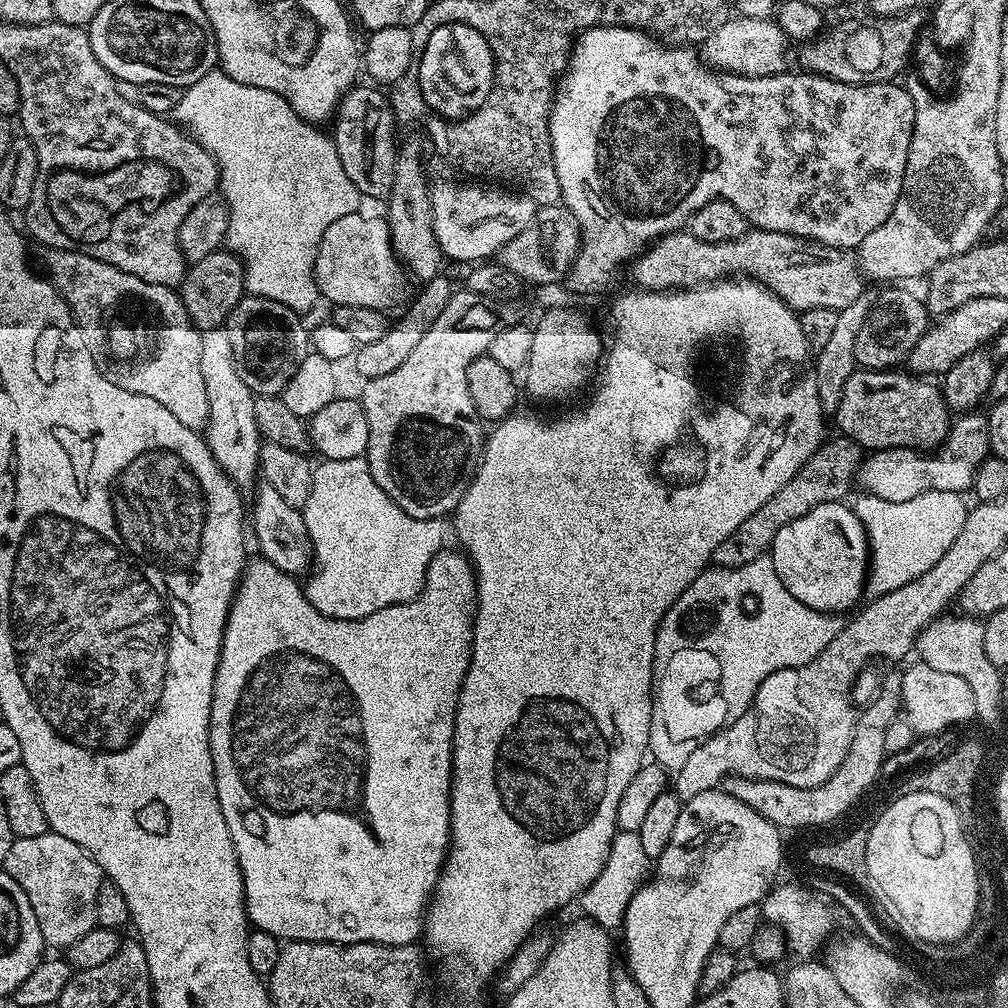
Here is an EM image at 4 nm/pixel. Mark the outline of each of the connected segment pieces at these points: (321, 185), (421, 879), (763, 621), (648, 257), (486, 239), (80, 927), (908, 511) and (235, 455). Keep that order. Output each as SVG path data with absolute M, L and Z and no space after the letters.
M213 70L206 73L198 82L194 82L189 88L181 91L178 98L178 106L174 113L175 123L187 130L201 144L201 146L216 159L216 164L220 167L219 191L222 199L228 206L228 235L226 244L231 251L240 257L244 264L244 287L251 295L261 296L274 302L282 302L290 310L307 314L315 306L316 300L321 299L320 291L316 288L316 255L322 242L322 234L326 234L326 229L330 222L338 222L338 218L346 218L346 214L354 214L361 211L362 197L360 191L350 182L350 177L346 174L346 169L342 167L342 158L338 158L336 141L331 135L328 136L317 125L308 120L303 120L295 110L278 94L270 90L258 90L258 86L246 86L242 82L236 82L222 70Z
M441 550L430 562L424 579L424 589L410 602L402 602L394 606L386 606L366 618L357 620L339 620L322 614L308 601L299 580L295 575L283 572L278 566L263 558L249 559L240 583L236 585L236 594L232 598L232 608L228 612L226 630L220 647L220 661L214 678L214 694L210 710L210 746L218 802L222 806L222 818L226 818L226 826L230 830L230 838L234 842L236 857L240 863L240 873L244 879L244 907L248 909L248 918L253 929L274 934L281 942L301 940L302 942L330 942L331 944L385 944L386 946L402 946L416 944L421 939L426 923L426 913L440 874L448 858L448 849L452 839L452 747L454 746L454 722L456 707L460 701L462 682L466 678L466 670L472 661L472 621L476 614L476 574L472 570L471 559L463 551L448 552Z
M771 555L759 556L754 558L754 562L737 568L721 568L719 566L705 568L702 575L694 578L694 582L690 582L690 586L677 598L674 606L670 606L670 610L666 610L666 614L656 631L652 670L653 673L658 675L654 680L652 725L650 726L650 738L648 739L648 750L651 759L665 770L680 768L682 762L686 762L686 758L690 758L690 754L694 754L694 750L698 750L698 746L702 741L710 738L714 733L722 731L725 726L732 724L738 718L742 718L742 714L750 706L758 686L762 686L762 682L766 677L778 670L797 668L803 664L809 664L814 658L818 658L818 654L822 654L822 650L826 650L826 646L830 646L834 634L838 634L841 627L842 620L839 615L814 611L813 608L806 606L798 598L794 598L794 594L790 594L786 590L786 586L782 586L782 578L778 578L778 570L774 570Z
M761 228L730 242L702 242L702 238L694 238L687 230L670 232L652 241L636 257L631 268L633 278L640 283L637 285L650 292L703 288L705 284L729 278L748 277L771 288L797 313L819 308L839 310L866 292L866 277L860 270L855 251Z
M480 182L468 183L472 184L440 184L432 188L436 241L440 243L440 251L452 262L484 262L495 257L501 248L505 248L514 238L518 238L518 234L522 234L522 230L533 224L538 211L538 206L529 196L522 196L515 190L485 186Z
M49 830L38 838L13 839L10 854L6 854L2 868L10 878L14 878L14 882L18 882L18 886L22 886L26 898L30 898L30 906L34 906L34 918L38 918L38 930L42 930L42 938L49 949L67 950L74 942L78 942L78 938L82 938L82 934L97 927L96 903L100 886L105 883L106 877L90 853L70 842L70 838L62 838L57 832Z
M927 492L918 498L910 498L910 502L886 502L886 498L857 495L854 511L856 517L862 522L862 526L868 535L868 547L870 549L870 567L866 581L866 592L869 597L890 594L890 590L898 590L906 586L906 582L917 580L958 538L962 526L968 517L969 505L964 504L965 497L959 492Z
M227 327L211 328L202 333L202 378L206 378L208 399L206 425L208 449L212 451L218 466L232 479L233 484L244 490L248 487L251 489L258 480L262 443L254 420L256 396L246 386L244 376L238 367L238 357L230 346Z

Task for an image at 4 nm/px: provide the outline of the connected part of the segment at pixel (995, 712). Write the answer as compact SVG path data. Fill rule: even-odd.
M941 614L924 627L916 640L915 651L920 652L919 659L923 663L934 666L934 670L942 670L946 674L958 674L970 692L974 694L976 716L992 724L1000 716L1000 695L1004 692L1004 684L1000 681L1001 669L990 662L986 656L984 641L984 625L977 617L967 614L948 616Z

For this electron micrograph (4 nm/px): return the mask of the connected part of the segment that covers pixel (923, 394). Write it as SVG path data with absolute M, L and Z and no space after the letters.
M857 370L850 374L846 386L842 386L842 398L838 402L834 419L843 435L848 436L864 450L882 448L919 448L935 450L948 437L950 409L944 402L943 391L931 384L931 379L921 378L901 370Z

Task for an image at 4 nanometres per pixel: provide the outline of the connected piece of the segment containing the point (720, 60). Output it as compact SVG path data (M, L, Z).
M736 14L702 41L702 59L705 65L721 72L733 72L735 76L773 76L789 71L788 47L789 38L775 19L746 18Z

